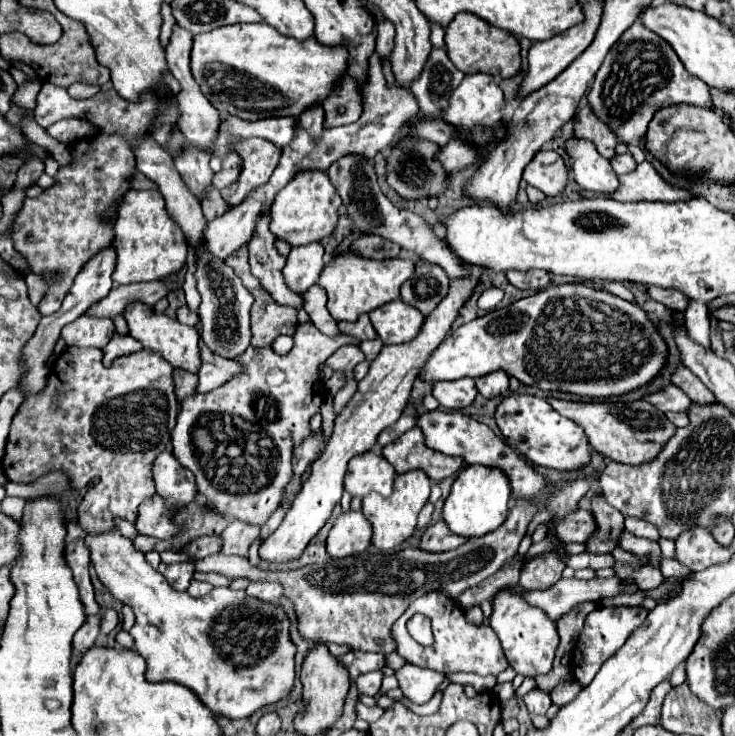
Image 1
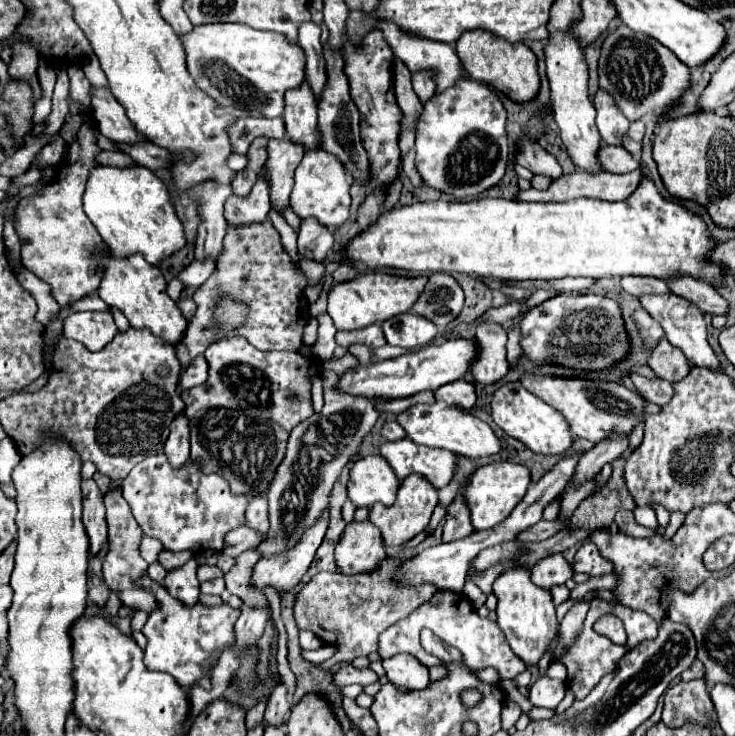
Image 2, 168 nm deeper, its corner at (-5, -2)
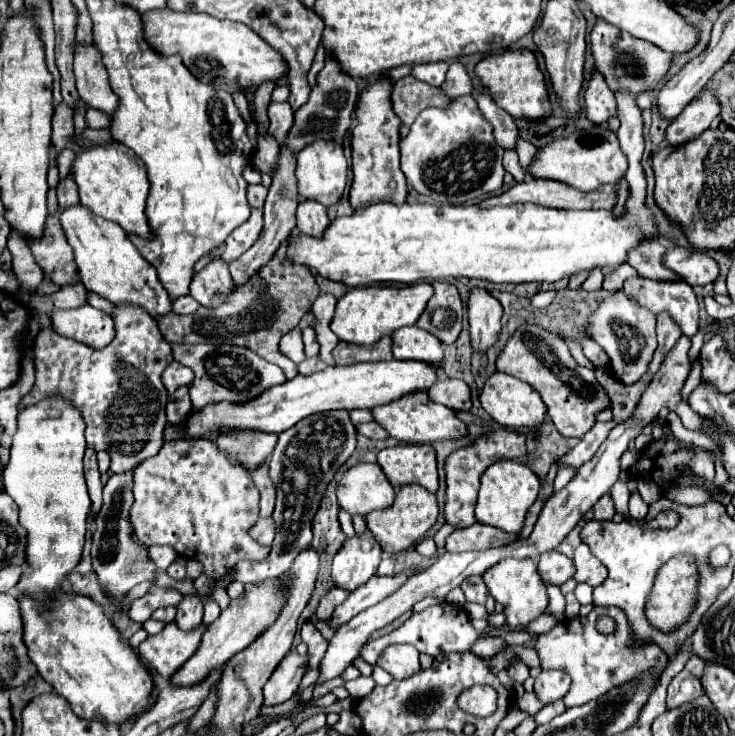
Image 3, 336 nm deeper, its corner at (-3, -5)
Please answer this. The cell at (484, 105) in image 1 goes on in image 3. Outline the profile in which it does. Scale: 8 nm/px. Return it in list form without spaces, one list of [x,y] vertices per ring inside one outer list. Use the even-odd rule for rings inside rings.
[[[473,95],[453,99],[447,111],[425,109],[409,127],[409,135],[399,141],[401,171],[407,183],[421,195],[443,205],[469,205],[465,201],[481,199],[501,189],[505,169],[501,165],[503,149],[493,139],[493,129],[485,123]]]

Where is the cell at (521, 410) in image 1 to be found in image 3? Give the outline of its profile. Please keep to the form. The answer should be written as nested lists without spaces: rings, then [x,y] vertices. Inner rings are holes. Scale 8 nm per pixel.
[[[495,371],[485,379],[485,385],[481,391],[481,405],[499,425],[511,427],[511,429],[523,429],[523,431],[529,427],[539,427],[547,413],[545,403],[529,383],[513,375],[505,375],[501,371]]]

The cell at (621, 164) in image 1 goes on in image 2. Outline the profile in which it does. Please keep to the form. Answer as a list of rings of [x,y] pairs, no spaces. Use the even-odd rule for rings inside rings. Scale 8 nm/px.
[[[603,144],[603,148],[599,150],[599,160],[603,162],[605,172],[625,174],[639,168],[639,162],[625,148],[609,148],[607,144]]]

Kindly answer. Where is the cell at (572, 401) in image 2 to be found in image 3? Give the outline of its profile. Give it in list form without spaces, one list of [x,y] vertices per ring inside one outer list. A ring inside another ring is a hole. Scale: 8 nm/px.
[[[521,325],[505,343],[497,357],[497,371],[527,381],[545,401],[547,415],[563,437],[583,437],[595,423],[595,413],[609,407],[605,389],[597,383],[595,373],[575,363],[563,339],[539,325]]]

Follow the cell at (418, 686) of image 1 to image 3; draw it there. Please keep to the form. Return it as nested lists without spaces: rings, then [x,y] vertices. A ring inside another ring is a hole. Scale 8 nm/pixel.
[[[389,645],[377,659],[377,665],[389,671],[393,679],[407,679],[421,669],[419,651],[413,645]]]

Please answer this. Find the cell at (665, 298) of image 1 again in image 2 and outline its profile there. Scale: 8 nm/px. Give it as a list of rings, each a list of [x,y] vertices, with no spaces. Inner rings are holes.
[[[625,276],[621,280],[621,286],[625,292],[641,298],[647,294],[671,294],[669,286],[663,284],[663,280],[647,280],[645,276]]]

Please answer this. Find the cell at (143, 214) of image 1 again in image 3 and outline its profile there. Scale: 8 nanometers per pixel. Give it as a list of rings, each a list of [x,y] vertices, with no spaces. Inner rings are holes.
[[[111,141],[109,145],[85,147],[75,153],[75,161],[69,169],[73,181],[79,187],[79,199],[85,207],[93,209],[109,221],[119,223],[125,231],[137,231],[137,235],[149,235],[149,225],[145,223],[145,201],[149,193],[149,179],[145,175],[145,163],[137,159],[129,147]]]

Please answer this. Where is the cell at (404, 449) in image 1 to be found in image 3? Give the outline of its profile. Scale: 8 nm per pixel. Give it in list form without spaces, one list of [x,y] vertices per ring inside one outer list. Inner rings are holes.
[[[397,445],[383,449],[377,457],[383,473],[387,475],[389,483],[397,489],[407,483],[419,483],[427,491],[437,491],[437,461],[435,461],[435,449],[431,445]]]

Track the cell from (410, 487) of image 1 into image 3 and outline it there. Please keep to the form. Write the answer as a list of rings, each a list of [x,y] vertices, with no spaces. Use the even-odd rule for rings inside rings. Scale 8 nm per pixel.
[[[405,485],[397,491],[395,503],[391,507],[383,511],[371,511],[365,519],[367,519],[369,531],[373,533],[381,549],[389,555],[397,555],[411,549],[433,527],[433,523],[437,521],[437,515],[439,515],[439,507],[433,493],[425,491],[425,487],[421,485]]]

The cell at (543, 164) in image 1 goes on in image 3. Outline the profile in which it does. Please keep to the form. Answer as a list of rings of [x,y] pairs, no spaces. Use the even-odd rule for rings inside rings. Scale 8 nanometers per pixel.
[[[483,89],[481,93],[475,95],[477,105],[481,109],[481,113],[485,115],[485,119],[491,123],[493,127],[493,137],[497,141],[497,145],[501,145],[503,149],[515,149],[515,139],[517,139],[517,129],[515,129],[515,121],[513,117],[503,111],[489,95],[487,89]]]

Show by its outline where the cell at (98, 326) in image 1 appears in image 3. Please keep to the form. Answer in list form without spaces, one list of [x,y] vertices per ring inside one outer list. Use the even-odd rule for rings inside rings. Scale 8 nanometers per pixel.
[[[81,305],[77,309],[57,309],[51,313],[51,323],[55,333],[77,339],[93,349],[105,347],[115,335],[113,319],[91,305]]]

